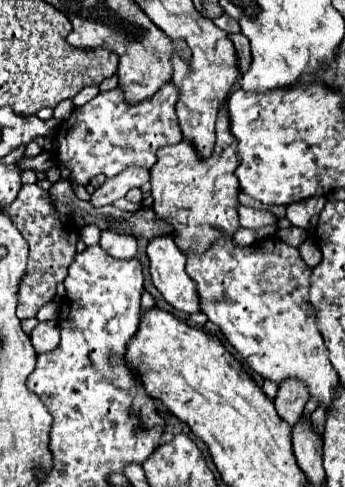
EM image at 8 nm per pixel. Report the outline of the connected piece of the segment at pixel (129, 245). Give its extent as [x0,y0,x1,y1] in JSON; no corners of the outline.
[100,230,138,260]

